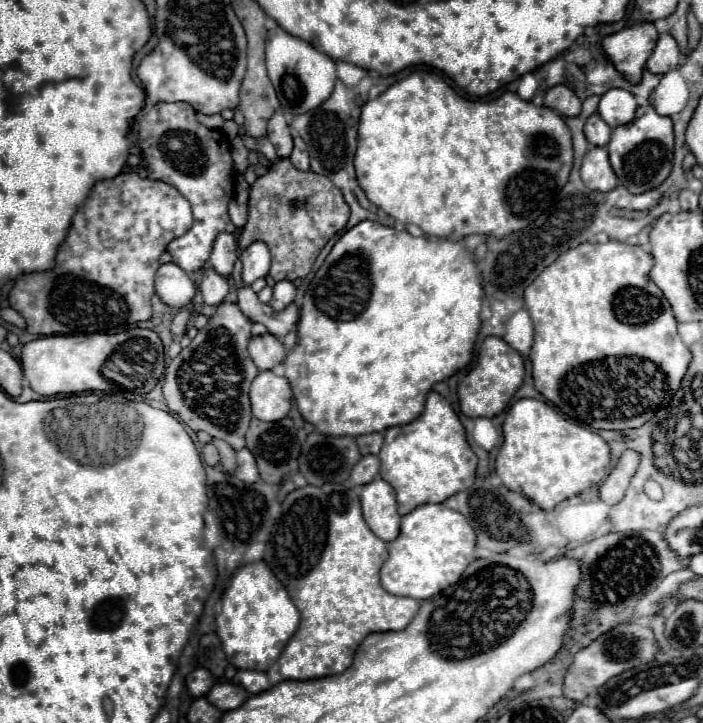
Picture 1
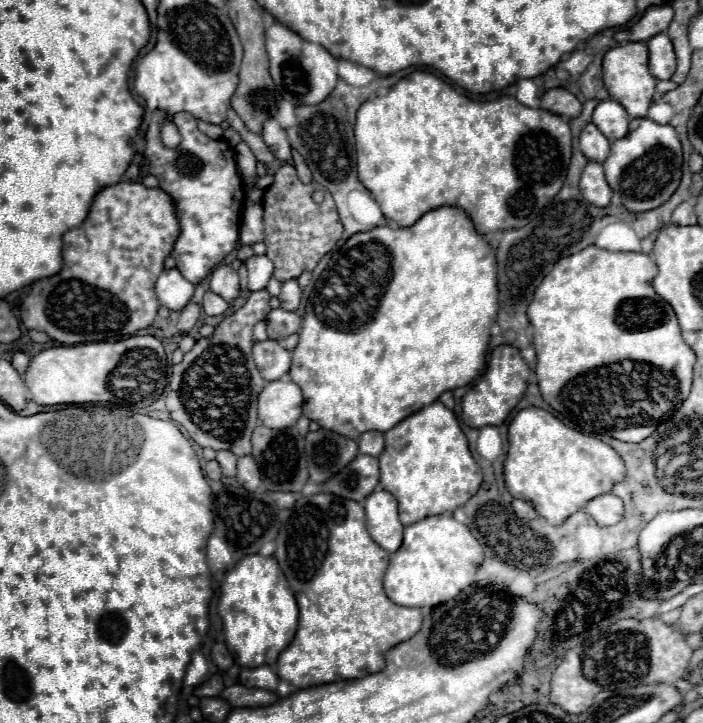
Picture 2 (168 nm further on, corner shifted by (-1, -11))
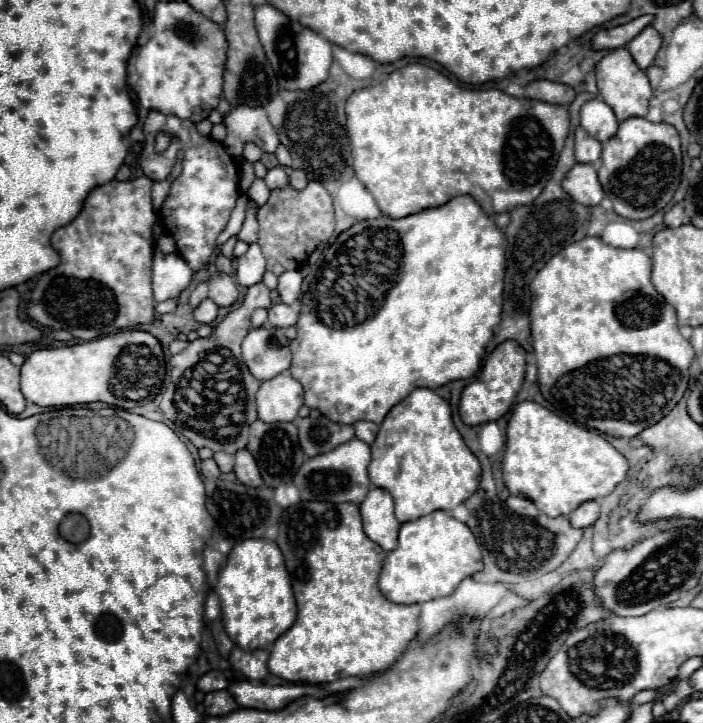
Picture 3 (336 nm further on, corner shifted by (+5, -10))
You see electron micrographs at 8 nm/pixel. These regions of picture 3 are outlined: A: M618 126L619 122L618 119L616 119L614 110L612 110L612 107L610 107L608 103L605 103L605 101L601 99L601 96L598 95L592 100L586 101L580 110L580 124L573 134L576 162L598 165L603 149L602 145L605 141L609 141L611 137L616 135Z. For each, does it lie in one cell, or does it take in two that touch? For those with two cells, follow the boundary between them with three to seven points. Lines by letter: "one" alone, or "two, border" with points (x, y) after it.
A: two, border (579, 126), (583, 127), (601, 145)

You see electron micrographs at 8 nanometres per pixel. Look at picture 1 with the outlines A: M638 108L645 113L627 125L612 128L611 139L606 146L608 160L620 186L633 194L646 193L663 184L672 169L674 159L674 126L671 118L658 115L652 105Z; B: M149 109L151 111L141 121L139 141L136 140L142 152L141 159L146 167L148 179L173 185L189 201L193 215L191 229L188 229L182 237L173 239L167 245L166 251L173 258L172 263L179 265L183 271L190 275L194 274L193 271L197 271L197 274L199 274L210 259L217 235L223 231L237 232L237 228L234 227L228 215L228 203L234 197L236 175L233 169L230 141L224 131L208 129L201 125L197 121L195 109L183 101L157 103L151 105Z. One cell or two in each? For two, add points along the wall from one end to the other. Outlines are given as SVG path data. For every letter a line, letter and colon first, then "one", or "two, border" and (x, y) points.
A: one
B: one

